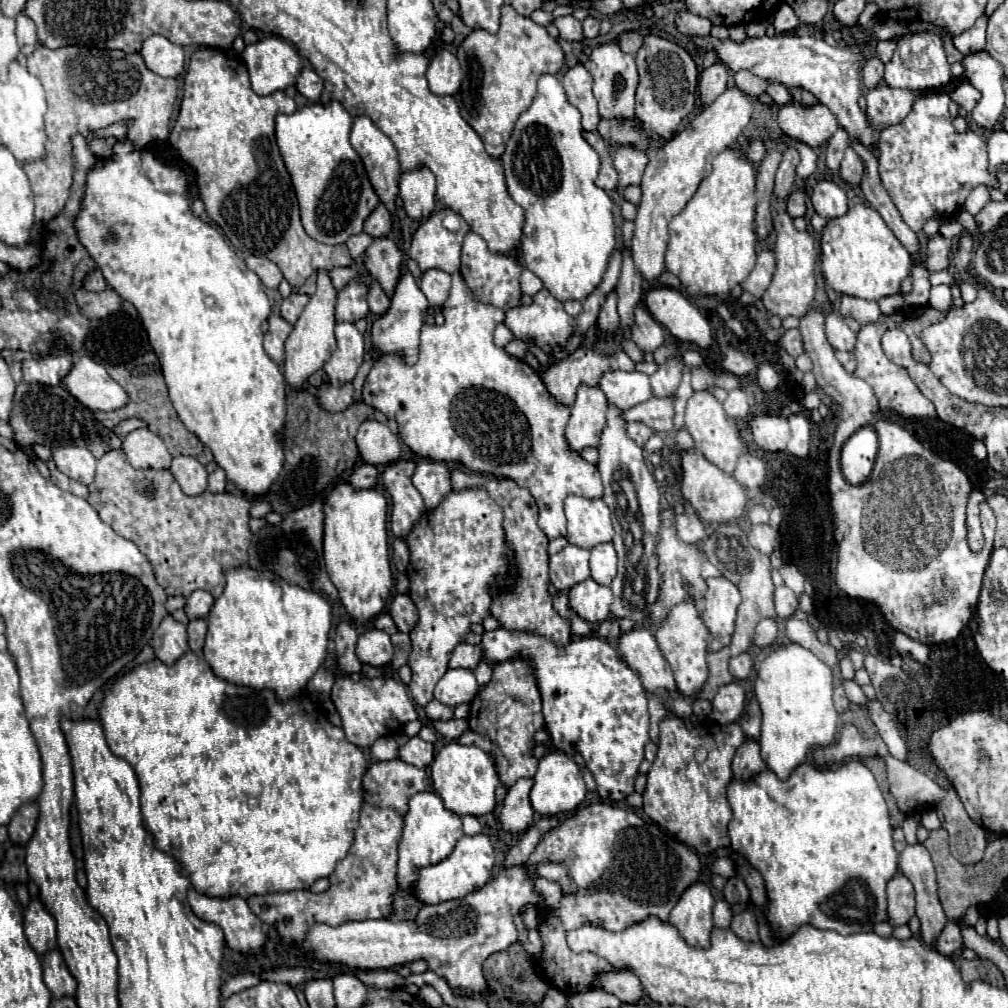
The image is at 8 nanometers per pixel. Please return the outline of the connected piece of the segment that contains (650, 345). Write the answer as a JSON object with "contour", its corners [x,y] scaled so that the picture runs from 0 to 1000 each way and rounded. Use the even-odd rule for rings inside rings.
{"contour":[[[631,305],[629,309],[631,313],[631,320],[625,328],[625,336],[641,350],[649,350],[655,342],[659,342],[661,338],[661,328],[659,324],[645,313],[645,309],[641,309],[639,305]]]}

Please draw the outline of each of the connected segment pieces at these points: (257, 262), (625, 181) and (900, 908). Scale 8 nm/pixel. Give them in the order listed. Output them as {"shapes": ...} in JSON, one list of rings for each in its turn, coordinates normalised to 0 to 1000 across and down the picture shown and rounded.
{"shapes":[[[[248,253],[248,255],[244,255],[244,263],[246,263],[246,267],[250,267],[258,275],[258,279],[266,287],[276,287],[278,279],[280,279],[280,269],[274,265],[274,261],[270,261],[264,255]]],[[[617,146],[609,152],[609,166],[613,170],[613,184],[633,184],[643,162],[643,152],[631,146]]],[[[889,864],[889,868],[881,874],[879,880],[881,888],[881,916],[885,920],[901,916],[901,912],[907,908],[909,892],[907,892],[907,880],[895,864]]]]}

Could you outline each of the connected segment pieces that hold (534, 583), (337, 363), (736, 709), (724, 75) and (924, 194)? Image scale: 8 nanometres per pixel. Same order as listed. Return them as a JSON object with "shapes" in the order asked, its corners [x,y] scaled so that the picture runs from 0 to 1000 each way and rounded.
{"shapes":[[[[455,465],[448,466],[448,485],[472,485],[480,483],[484,491],[500,505],[500,529],[502,539],[508,543],[510,555],[508,564],[512,566],[512,576],[508,582],[500,586],[486,584],[488,590],[488,612],[496,618],[496,622],[504,626],[522,626],[530,630],[538,630],[548,634],[554,640],[563,640],[567,636],[567,624],[565,614],[558,612],[550,600],[548,600],[548,588],[546,588],[546,572],[544,572],[544,533],[534,523],[534,503],[528,493],[528,489],[520,483],[514,483],[508,475],[502,473],[486,473],[478,469],[460,469]]],[[[333,320],[333,348],[321,362],[323,372],[331,384],[337,384],[351,376],[355,364],[359,362],[361,336],[351,324],[351,320]]],[[[722,678],[714,682],[706,695],[708,703],[704,707],[704,713],[708,713],[714,719],[724,719],[732,715],[732,711],[738,707],[740,701],[740,686],[734,678]]],[[[708,63],[704,66],[700,66],[694,74],[694,104],[700,106],[704,104],[714,92],[720,90],[720,82],[722,82],[722,66],[718,63]]],[[[938,92],[913,94],[897,120],[873,130],[873,180],[905,229],[915,229],[917,219],[925,213],[948,213],[948,209],[954,207],[958,195],[964,191],[966,186],[990,186],[990,180],[980,172],[976,140],[966,130],[946,130],[940,102],[942,96]]]]}

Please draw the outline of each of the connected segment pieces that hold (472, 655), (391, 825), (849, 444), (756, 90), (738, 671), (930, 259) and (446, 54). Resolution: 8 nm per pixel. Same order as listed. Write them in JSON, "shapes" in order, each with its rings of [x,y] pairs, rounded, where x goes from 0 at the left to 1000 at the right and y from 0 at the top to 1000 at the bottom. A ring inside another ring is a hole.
{"shapes":[[[[456,638],[456,640],[452,640],[450,646],[448,646],[448,652],[446,652],[444,662],[446,662],[446,664],[460,662],[460,664],[468,664],[468,666],[470,666],[476,654],[480,654],[480,650],[478,650],[478,644],[476,644],[474,640]]],[[[399,753],[369,757],[359,771],[361,797],[351,838],[327,868],[327,880],[321,886],[286,884],[250,888],[244,892],[246,900],[250,900],[250,906],[264,918],[272,920],[284,936],[300,936],[306,922],[313,916],[335,920],[345,914],[387,912],[391,890],[395,884],[393,854],[401,809],[405,805],[405,793],[417,785],[423,785],[425,781],[425,767],[421,763],[401,757]]],[[[845,432],[837,441],[837,447],[845,451],[845,455],[835,455],[837,473],[845,481],[857,479],[865,467],[871,445],[859,445],[859,439],[853,439],[853,432]]],[[[732,70],[728,74],[728,78],[730,78],[730,86],[734,86],[738,92],[742,92],[746,96],[756,94],[760,90],[760,84],[762,84],[760,78],[754,78],[748,72],[744,72],[744,70]]],[[[734,648],[732,652],[724,654],[724,668],[730,674],[740,674],[746,666],[746,650],[744,648]]],[[[929,233],[921,239],[919,245],[919,263],[921,267],[940,267],[940,257],[944,251],[944,239]]],[[[437,51],[425,64],[423,78],[431,94],[450,94],[458,80],[458,68],[452,55],[446,51]]]]}

